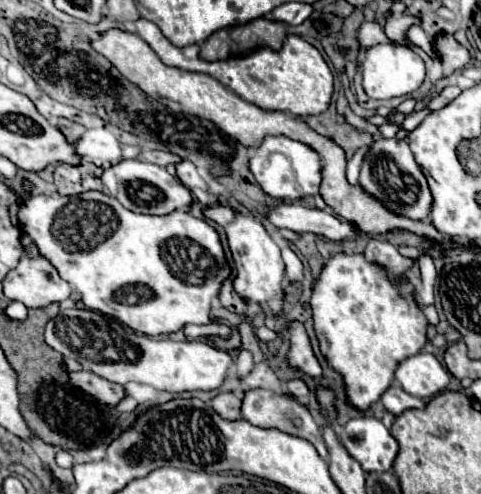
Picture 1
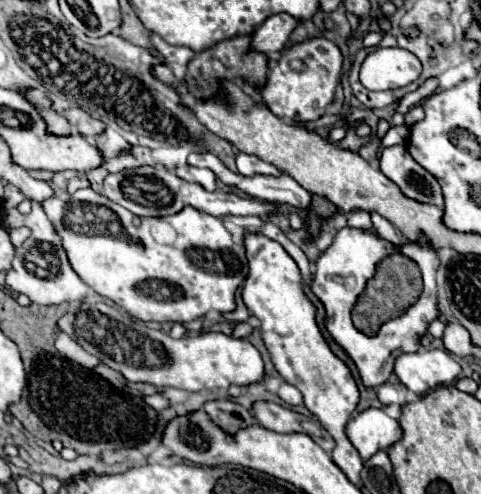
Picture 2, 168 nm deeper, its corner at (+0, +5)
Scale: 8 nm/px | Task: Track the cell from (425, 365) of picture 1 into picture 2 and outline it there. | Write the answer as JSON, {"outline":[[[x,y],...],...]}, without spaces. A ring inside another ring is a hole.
{"outline":[[[426,348],[398,356],[394,368],[396,378],[418,396],[440,384],[454,384],[460,372],[460,364],[448,352]]]}

